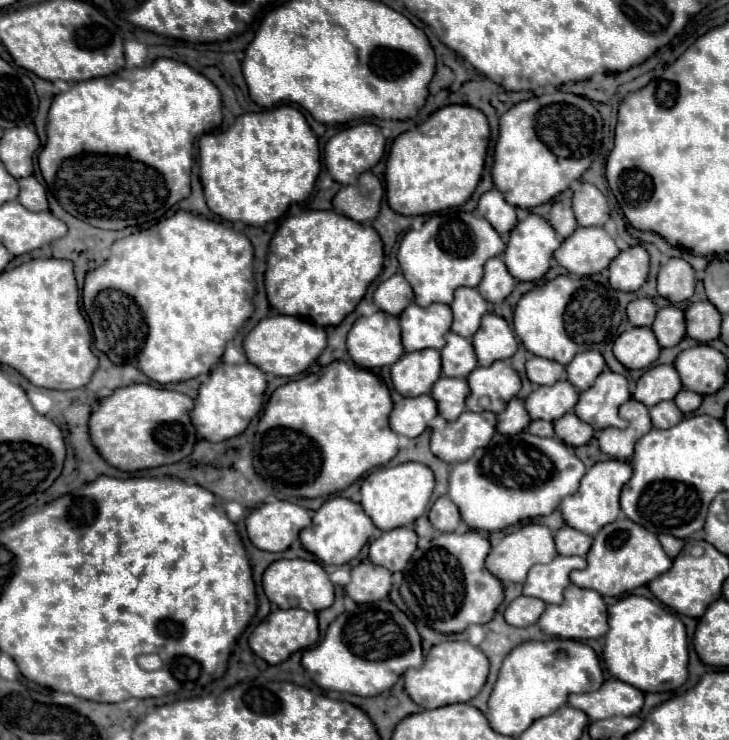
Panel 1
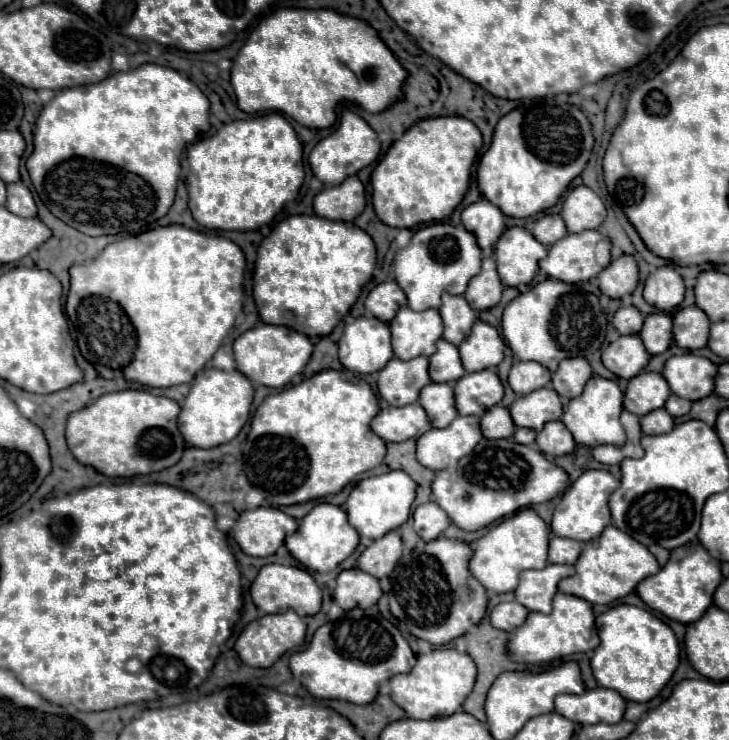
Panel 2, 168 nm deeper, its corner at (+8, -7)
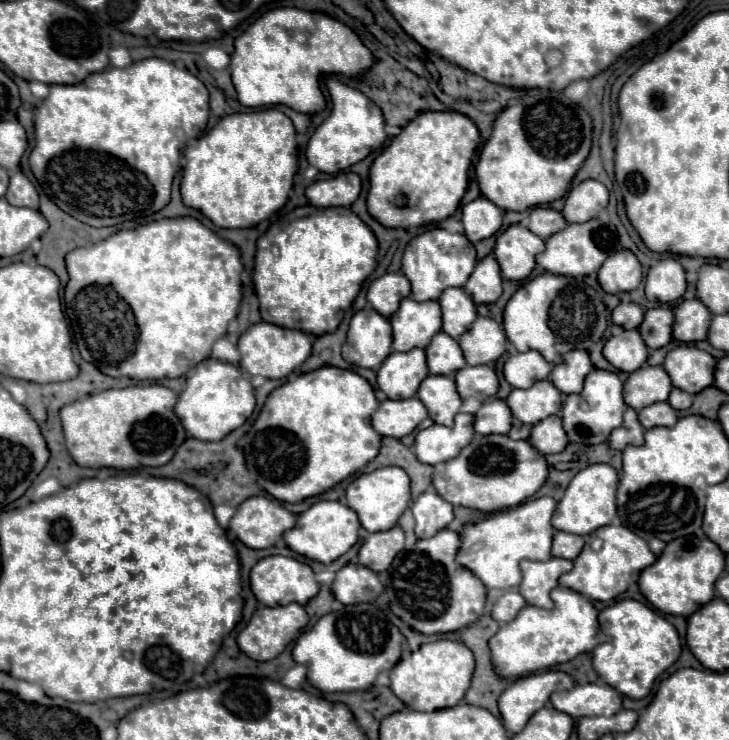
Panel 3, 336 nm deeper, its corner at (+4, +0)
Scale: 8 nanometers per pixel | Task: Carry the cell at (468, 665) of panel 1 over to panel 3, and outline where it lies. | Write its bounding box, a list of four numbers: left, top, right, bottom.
[390,640,474,712]

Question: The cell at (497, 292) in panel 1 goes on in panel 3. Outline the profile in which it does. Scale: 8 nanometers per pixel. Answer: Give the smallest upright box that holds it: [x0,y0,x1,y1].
[464,254,502,304]

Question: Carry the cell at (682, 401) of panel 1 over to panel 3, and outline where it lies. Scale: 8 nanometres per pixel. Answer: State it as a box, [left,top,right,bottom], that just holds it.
[668,388,692,410]

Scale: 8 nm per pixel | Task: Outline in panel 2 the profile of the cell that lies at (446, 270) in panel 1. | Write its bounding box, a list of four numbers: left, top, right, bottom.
[394,223,482,311]

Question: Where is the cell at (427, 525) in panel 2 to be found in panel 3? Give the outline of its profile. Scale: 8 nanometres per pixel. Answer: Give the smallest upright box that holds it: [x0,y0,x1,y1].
[412,490,454,538]

